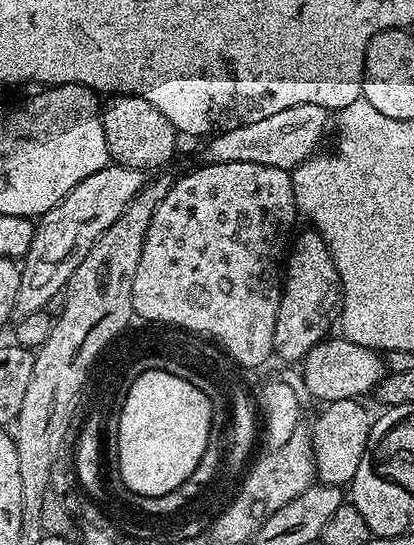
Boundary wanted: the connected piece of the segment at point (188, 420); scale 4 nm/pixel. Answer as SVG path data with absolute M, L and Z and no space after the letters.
M153 370L141 373L140 376L128 387L127 391L123 392L123 403L118 407L120 412L120 420L116 423L116 459L120 462L120 479L121 484L125 488L131 490L134 494L140 495L160 495L168 494L171 491L177 490L184 486L191 475L193 469L198 465L199 459L206 449L208 434L210 433L212 421L211 401L203 395L201 391L195 388L190 381L183 380L182 377L174 376L162 370Z

